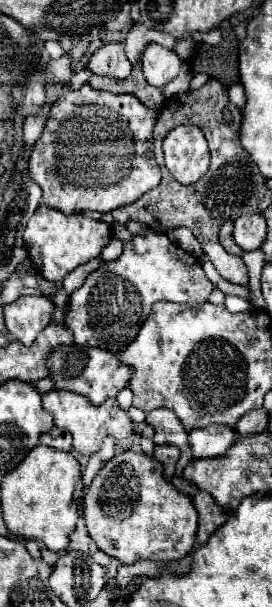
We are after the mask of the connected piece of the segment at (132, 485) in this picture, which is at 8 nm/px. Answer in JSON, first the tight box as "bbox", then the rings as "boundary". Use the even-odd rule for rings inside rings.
{"bbox":[85,452,197,564],"boundary":[[[143,452],[115,454],[93,478],[85,492],[85,524],[95,544],[123,564],[139,560],[173,562],[195,544],[197,510],[191,496],[179,492],[163,474],[159,462]]]}

